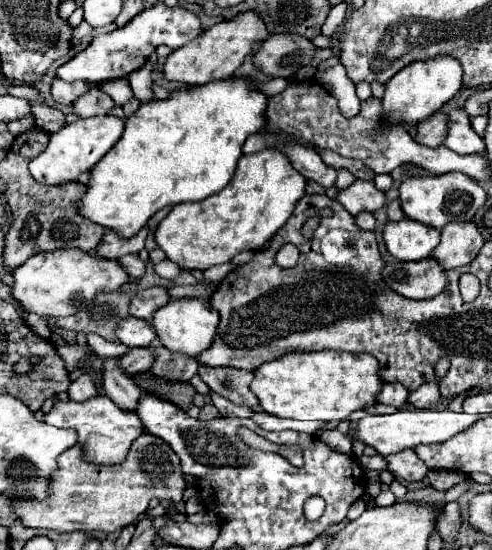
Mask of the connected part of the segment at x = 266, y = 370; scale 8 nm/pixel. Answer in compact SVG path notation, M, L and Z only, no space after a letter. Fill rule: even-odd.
M312 351L312 353L288 353L288 355L282 355L278 359L274 359L272 363L264 363L260 365L256 371L254 371L254 381L252 381L252 391L256 393L256 397L260 399L260 405L264 411L276 415L276 417L290 417L290 419L308 419L308 421L344 421L348 419L348 415L352 415L354 411L358 409L364 409L364 407L370 407L370 405L376 405L376 395L380 393L380 389L384 387L384 381L380 379L380 365L378 365L378 359L372 357L372 355L354 355L354 353L340 353L340 351ZM302 383L308 385L308 389L302 387Z

